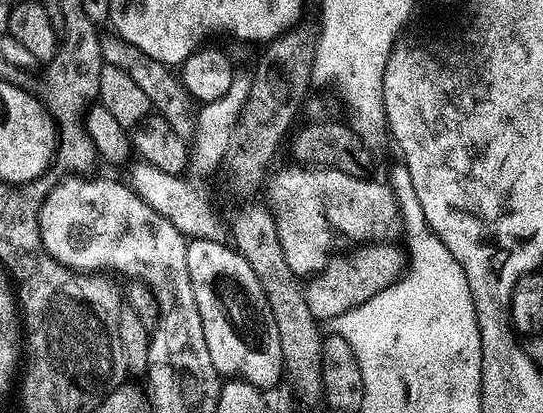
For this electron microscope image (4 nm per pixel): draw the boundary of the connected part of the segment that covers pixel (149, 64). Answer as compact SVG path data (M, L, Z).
M109 36L102 37L103 62L123 69L144 91L144 95L148 95L153 112L172 123L172 131L176 131L176 135L187 139L193 138L198 132L200 105L190 94L188 87L184 87L181 76L171 66L152 59L152 55L144 55L144 51L140 51L138 47L132 47L123 37Z

